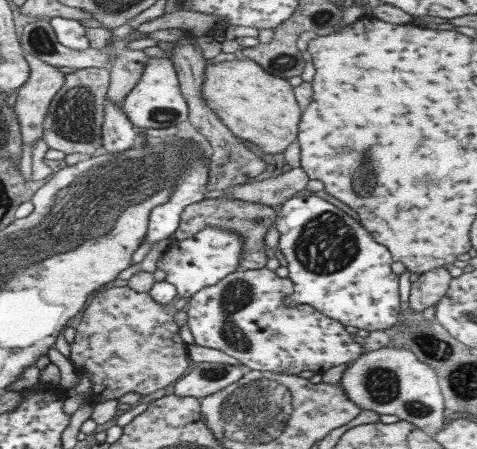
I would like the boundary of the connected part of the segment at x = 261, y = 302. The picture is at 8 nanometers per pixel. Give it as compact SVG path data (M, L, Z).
M270 268L240 269L224 277L220 282L200 289L190 297L185 308L188 315L187 325L198 346L214 348L229 354L250 370L282 371L295 375L304 370L323 373L332 366L350 362L362 354L363 344L354 341L354 335L346 332L345 324L318 312L308 304L287 306L284 298L290 296L292 292L294 292L292 280L288 277L281 278Z

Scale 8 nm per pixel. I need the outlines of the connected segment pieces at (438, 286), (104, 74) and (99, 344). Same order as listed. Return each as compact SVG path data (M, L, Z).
M446 267L430 269L422 273L411 284L409 306L414 311L423 312L425 308L435 305L446 294L452 275Z
M91 67L76 69L73 74L65 75L65 84L54 96L43 123L43 139L49 148L62 150L66 155L78 152L83 158L89 158L94 154L96 148L102 145L102 126L106 112L104 104L109 90L110 78L110 70Z
M115 286L96 293L95 298L84 310L84 315L76 328L76 338L71 345L69 357L75 372L80 376L90 374L89 399L95 404L106 400L117 400L128 392L152 394L166 388L182 377L188 370L188 345L180 336L180 326L174 321L178 309L173 303L162 305L152 299L149 292L140 292L127 286Z

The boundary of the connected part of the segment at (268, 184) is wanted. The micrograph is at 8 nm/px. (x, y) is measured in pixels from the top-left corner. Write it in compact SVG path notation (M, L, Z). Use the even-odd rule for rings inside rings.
M300 166L276 177L270 176L253 184L242 184L228 190L233 193L231 199L278 208L296 193L306 189L308 181L308 173Z

